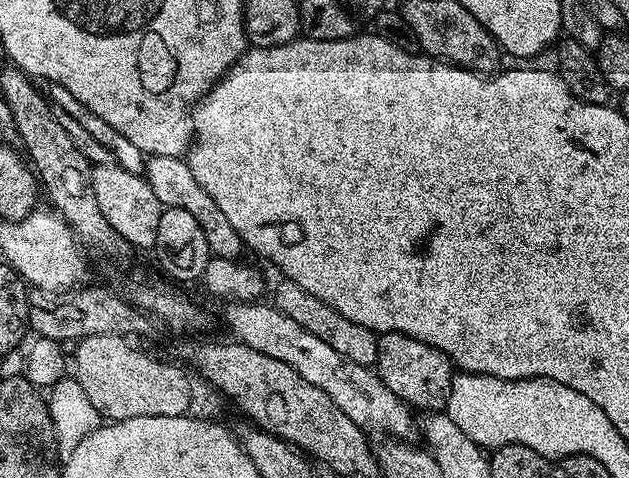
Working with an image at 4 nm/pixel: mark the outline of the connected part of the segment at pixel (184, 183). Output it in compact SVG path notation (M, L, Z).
M167 155L149 157L145 163L143 176L151 187L151 191L155 191L155 199L159 199L163 207L183 207L183 211L195 215L199 228L203 230L203 236L207 239L207 247L212 256L229 260L238 260L241 257L240 253L243 253L241 237L235 231L235 227L231 227L227 215L223 215L215 199L211 199L211 195L203 191L185 157L168 157Z

